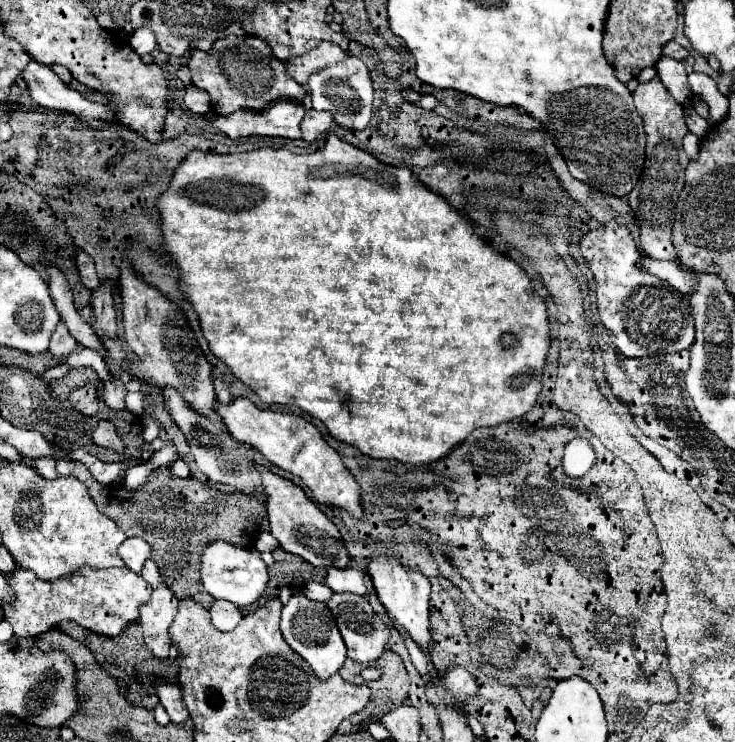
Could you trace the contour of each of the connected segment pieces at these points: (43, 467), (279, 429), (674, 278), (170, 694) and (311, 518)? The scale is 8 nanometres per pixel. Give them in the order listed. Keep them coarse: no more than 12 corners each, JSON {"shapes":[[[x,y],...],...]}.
{"shapes":[[[53,458],[33,460],[45,478],[57,476]],[[247,398],[217,402],[237,442],[363,518],[361,488],[321,432]],[[641,256],[641,268],[681,294],[697,288],[689,270],[675,262]],[[157,682],[159,702],[171,722],[189,718],[181,686]],[[257,464],[271,534],[313,566],[349,566],[301,486]]]}

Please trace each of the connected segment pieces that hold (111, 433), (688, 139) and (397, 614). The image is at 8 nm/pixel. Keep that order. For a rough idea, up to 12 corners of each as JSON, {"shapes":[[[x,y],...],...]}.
{"shapes":[[[99,422],[93,440],[119,450],[121,440],[111,422]],[[695,134],[683,138],[683,150],[695,160],[701,148],[701,138]],[[389,556],[371,558],[381,604],[423,652],[429,580]]]}

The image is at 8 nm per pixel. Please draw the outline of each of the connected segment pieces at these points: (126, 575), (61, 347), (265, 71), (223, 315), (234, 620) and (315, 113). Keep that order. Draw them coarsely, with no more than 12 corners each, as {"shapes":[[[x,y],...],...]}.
{"shapes":[[[85,566],[53,582],[17,568],[3,614],[19,638],[63,620],[117,636],[149,584]],[[59,322],[53,332],[49,354],[55,360],[77,350],[77,340]],[[253,34],[193,50],[217,114],[303,102],[305,88]],[[191,150],[211,352],[371,458],[531,410],[543,300],[405,166]],[[215,600],[211,622],[229,632],[243,614],[233,602]],[[309,110],[301,122],[303,140],[325,138],[333,124],[329,112]]]}

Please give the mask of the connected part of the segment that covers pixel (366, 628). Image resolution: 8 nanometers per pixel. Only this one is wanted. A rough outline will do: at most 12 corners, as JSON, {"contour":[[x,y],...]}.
{"contour":[[363,596],[327,602],[355,662],[377,660],[389,628]]}

